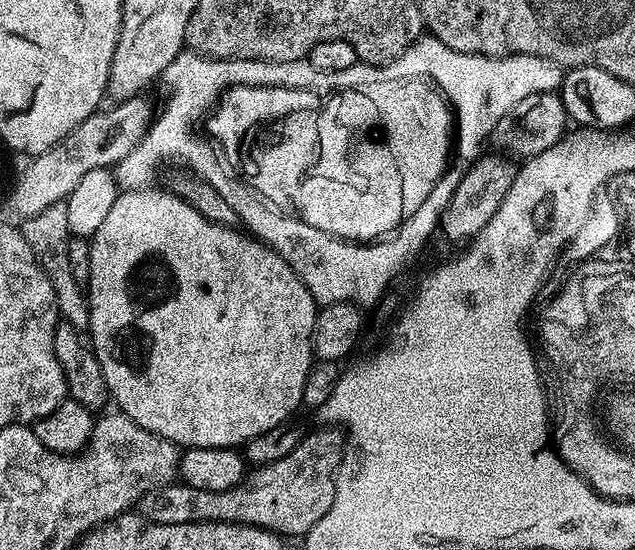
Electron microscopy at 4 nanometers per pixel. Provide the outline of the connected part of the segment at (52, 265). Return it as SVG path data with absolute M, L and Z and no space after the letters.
M63 201L49 205L32 219L23 219L21 230L29 249L33 249L36 261L53 285L60 316L66 322L68 319L72 328L86 328L89 323L89 299L79 288L77 281L73 281L73 273L69 270L69 239L72 238L72 234L69 229L69 216L65 214L66 208L67 204Z

